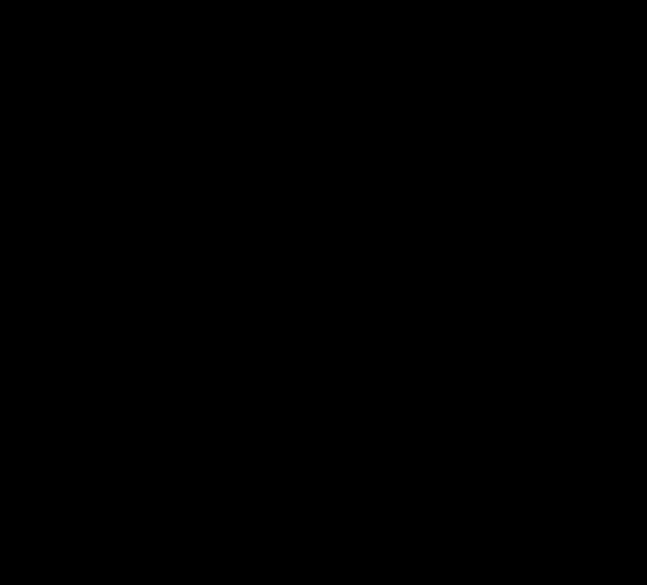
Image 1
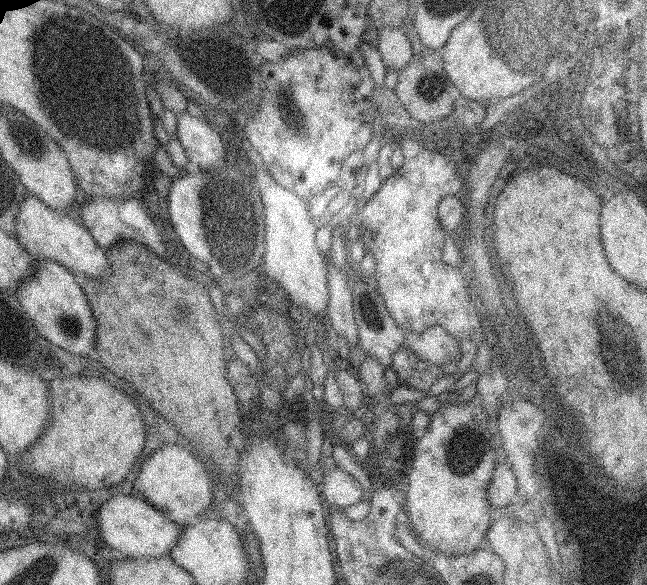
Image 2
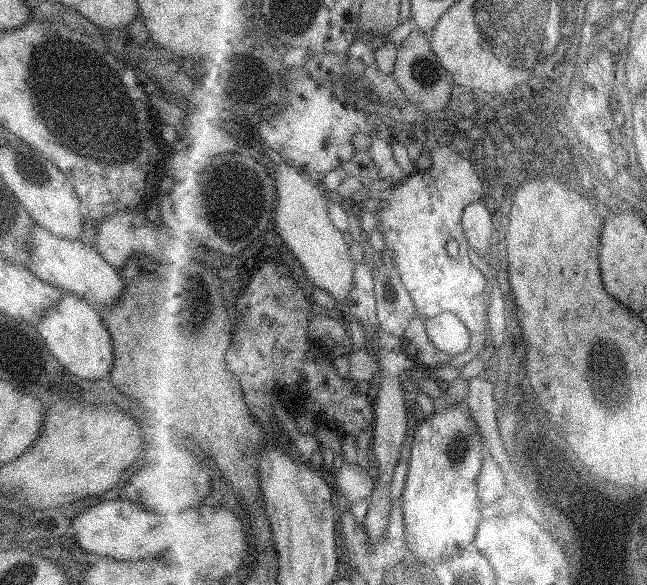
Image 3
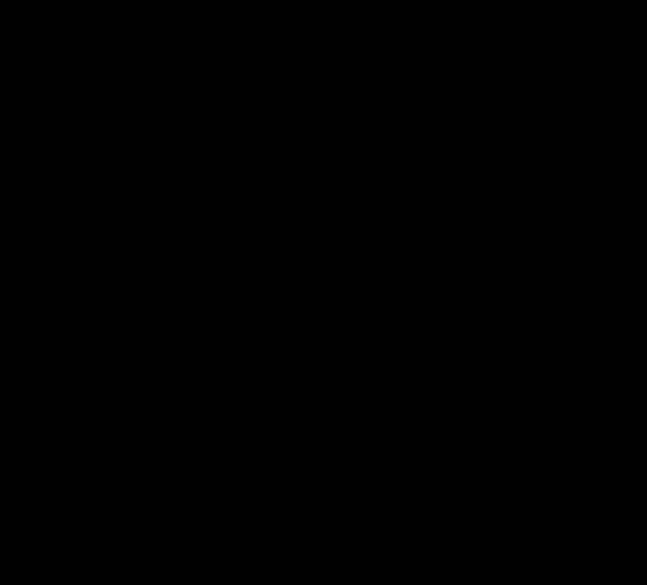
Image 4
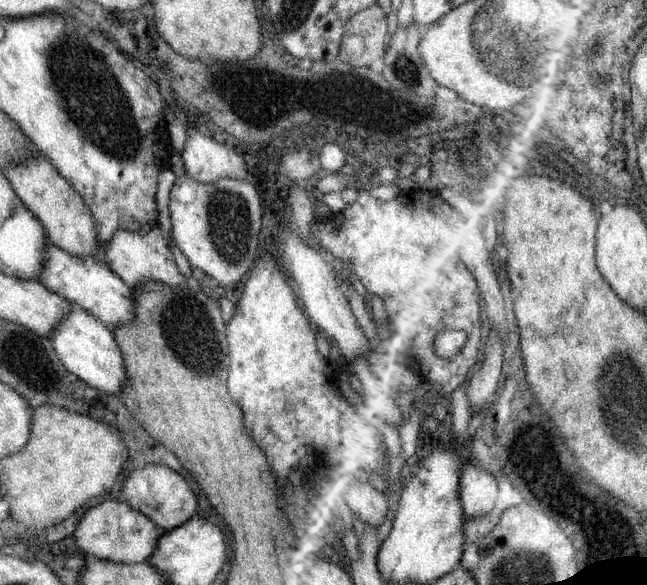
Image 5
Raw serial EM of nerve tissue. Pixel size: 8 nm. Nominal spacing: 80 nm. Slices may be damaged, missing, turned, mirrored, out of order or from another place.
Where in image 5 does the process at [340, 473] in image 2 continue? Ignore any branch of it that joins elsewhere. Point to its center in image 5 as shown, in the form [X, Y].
[369, 507]

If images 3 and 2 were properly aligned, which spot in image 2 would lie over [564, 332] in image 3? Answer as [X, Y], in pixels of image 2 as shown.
[574, 318]

